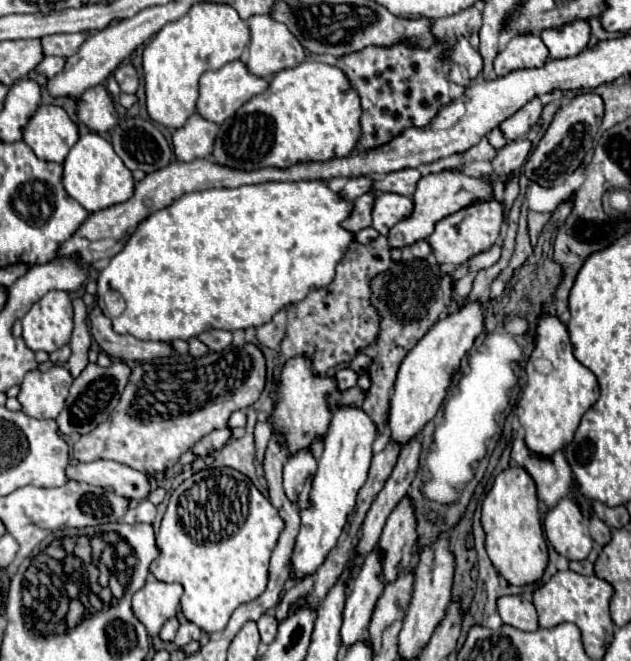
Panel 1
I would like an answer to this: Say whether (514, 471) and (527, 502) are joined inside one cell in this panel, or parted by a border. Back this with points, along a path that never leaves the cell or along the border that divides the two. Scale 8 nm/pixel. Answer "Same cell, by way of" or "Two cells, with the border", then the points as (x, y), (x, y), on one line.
Same cell, by way of (515, 491)

